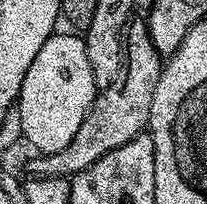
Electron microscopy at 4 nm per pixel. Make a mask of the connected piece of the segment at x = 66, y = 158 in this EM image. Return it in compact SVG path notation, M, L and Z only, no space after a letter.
M134 19L126 26L122 55L122 74L107 89L101 90L95 96L92 107L88 115L84 115L84 123L80 123L80 131L76 131L72 143L68 143L68 147L64 147L64 151L59 153L34 155L26 165L27 174L70 179L96 163L101 156L123 147L149 126L152 95L156 95L156 83L162 74L164 61L154 49L150 27L145 20Z

